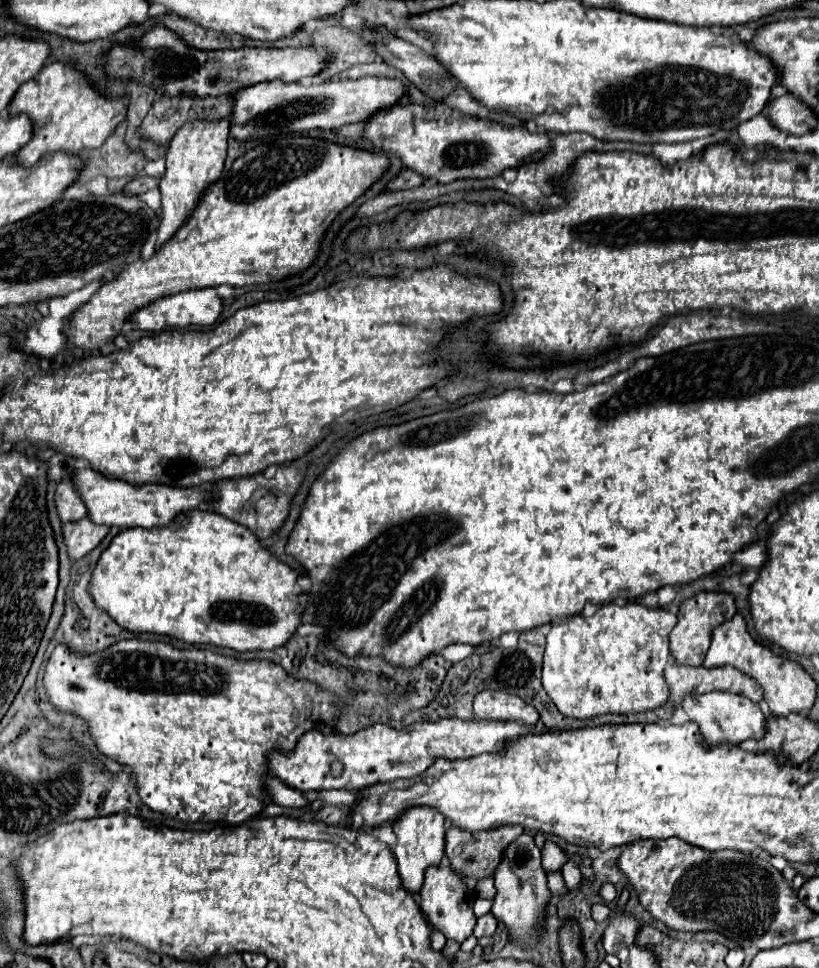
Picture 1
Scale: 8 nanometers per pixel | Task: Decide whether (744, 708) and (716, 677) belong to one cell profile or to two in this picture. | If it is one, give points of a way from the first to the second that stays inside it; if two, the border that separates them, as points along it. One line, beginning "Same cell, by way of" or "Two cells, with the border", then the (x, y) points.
Two cells, with the border (681, 707), (683, 698), (687, 694), (704, 694), (717, 690), (745, 695), (758, 704)

